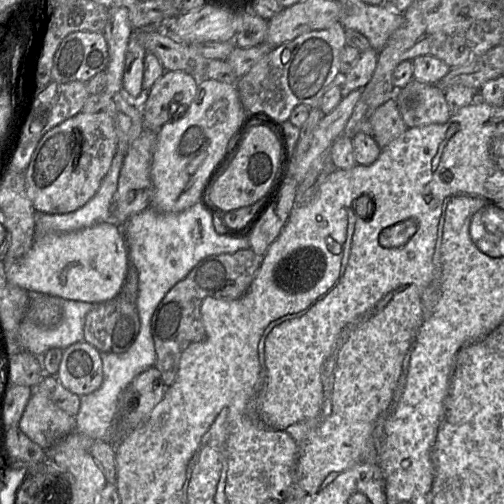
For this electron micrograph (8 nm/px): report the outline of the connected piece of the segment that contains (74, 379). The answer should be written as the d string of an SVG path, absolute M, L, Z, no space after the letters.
M84 340L68 346L56 376L66 389L79 396L94 392L103 382L100 351Z

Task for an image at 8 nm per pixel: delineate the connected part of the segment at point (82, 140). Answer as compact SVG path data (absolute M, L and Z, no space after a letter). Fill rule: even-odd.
M105 111L79 112L47 131L25 171L25 187L37 212L66 214L84 206L98 191L117 152L113 118Z

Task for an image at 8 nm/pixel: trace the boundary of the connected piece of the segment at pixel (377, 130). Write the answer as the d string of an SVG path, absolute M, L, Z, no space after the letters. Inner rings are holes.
M394 96L372 113L369 122L373 129L373 138L381 149L408 128L401 117Z

